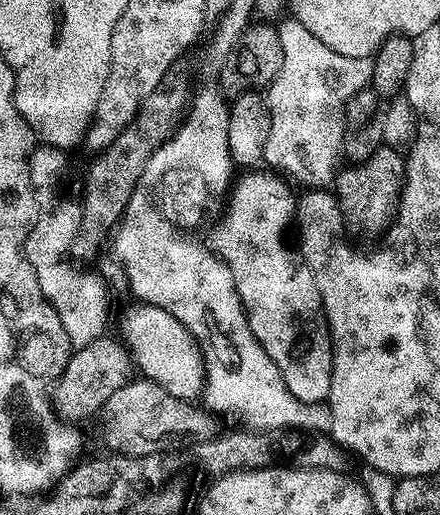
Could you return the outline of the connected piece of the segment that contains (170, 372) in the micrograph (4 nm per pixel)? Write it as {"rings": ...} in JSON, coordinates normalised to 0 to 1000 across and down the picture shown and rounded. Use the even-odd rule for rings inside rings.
{"rings":[[[311,586],[273,619],[270,656],[291,678],[307,718],[325,734],[355,742],[380,763],[418,777],[445,779],[464,757],[464,697],[445,658],[377,600]],[[318,718],[318,720],[316,720]]]}

